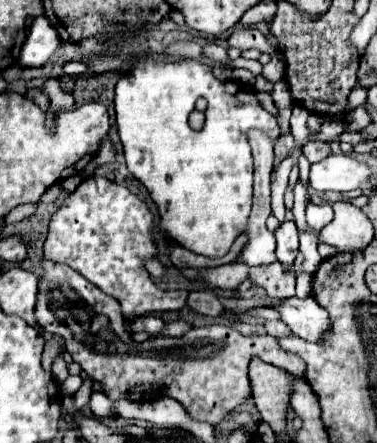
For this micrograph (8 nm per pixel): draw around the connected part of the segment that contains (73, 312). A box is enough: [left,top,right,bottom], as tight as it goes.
[36,259,304,425]

